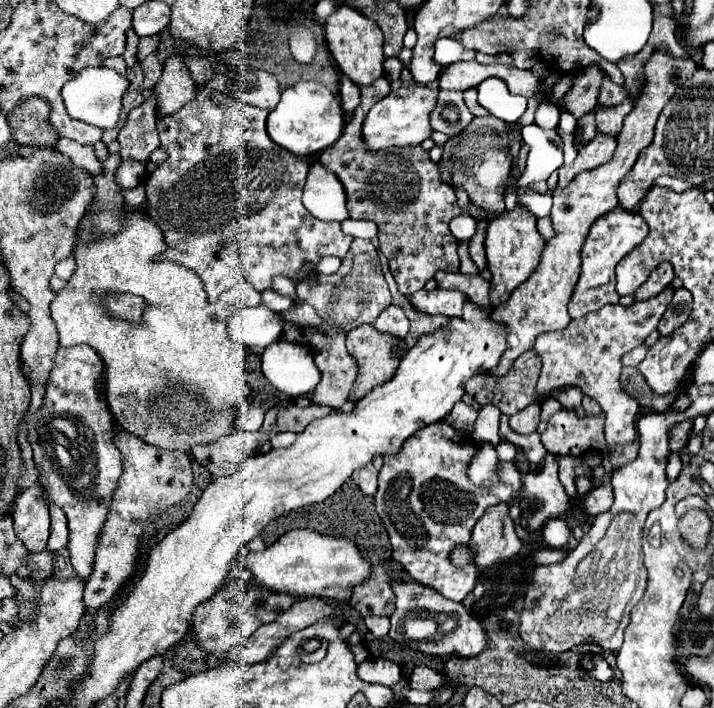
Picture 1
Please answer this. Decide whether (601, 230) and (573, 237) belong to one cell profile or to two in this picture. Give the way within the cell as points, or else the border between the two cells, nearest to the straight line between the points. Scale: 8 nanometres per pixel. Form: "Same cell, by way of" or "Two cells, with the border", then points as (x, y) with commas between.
Two cells, with the border (573, 292), (573, 288), (579, 279), (582, 247), (591, 226), (595, 223), (595, 220), (618, 207)

